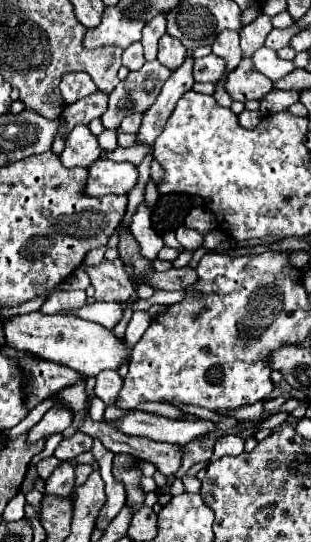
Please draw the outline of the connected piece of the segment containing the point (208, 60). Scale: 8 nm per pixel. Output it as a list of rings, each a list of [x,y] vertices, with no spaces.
[[[207,55],[193,61],[193,77],[201,83],[217,83],[225,73],[225,61],[217,55]]]

